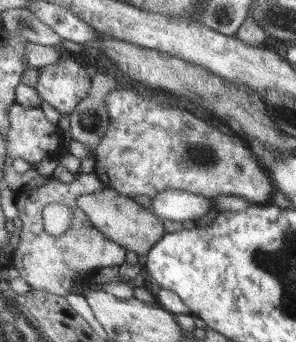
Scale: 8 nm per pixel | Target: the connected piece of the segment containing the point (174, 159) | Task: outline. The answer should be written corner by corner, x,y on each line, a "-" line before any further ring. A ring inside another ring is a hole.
124,87
112,90
104,95
109,126
95,147
96,166
93,174
105,185
127,197
137,194
149,196
158,195
164,190
184,190
198,196
214,200
220,194
241,196
251,204
270,202
272,193
271,178
263,170
260,160
251,152
244,140
238,136
228,136
208,122
196,118
194,114
180,110
176,106
162,105
152,97
140,95
136,89
127,90

